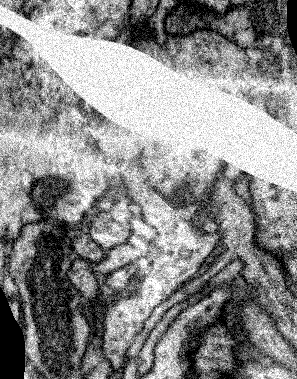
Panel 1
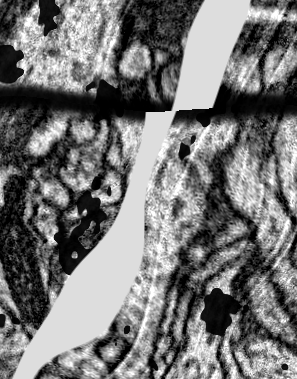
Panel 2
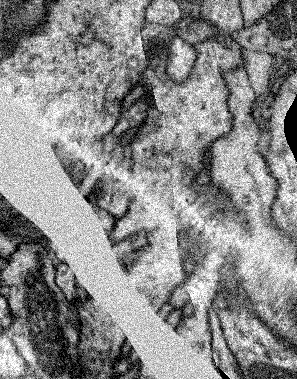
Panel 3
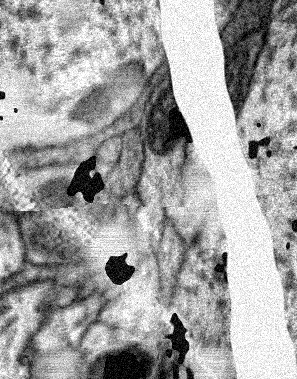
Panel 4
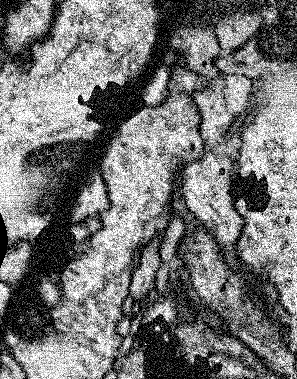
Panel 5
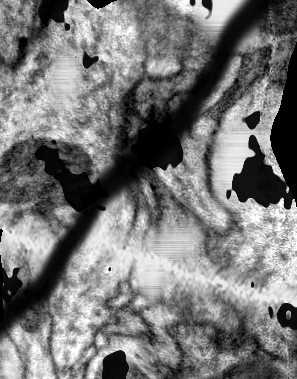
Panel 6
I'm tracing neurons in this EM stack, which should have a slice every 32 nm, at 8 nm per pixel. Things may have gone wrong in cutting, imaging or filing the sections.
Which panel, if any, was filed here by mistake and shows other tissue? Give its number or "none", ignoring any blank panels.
4

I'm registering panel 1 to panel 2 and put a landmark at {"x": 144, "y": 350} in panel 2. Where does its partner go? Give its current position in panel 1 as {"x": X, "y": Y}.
{"x": 119, "y": 368}

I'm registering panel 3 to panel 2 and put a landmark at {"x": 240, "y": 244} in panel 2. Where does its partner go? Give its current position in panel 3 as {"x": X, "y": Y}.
{"x": 216, "y": 214}

